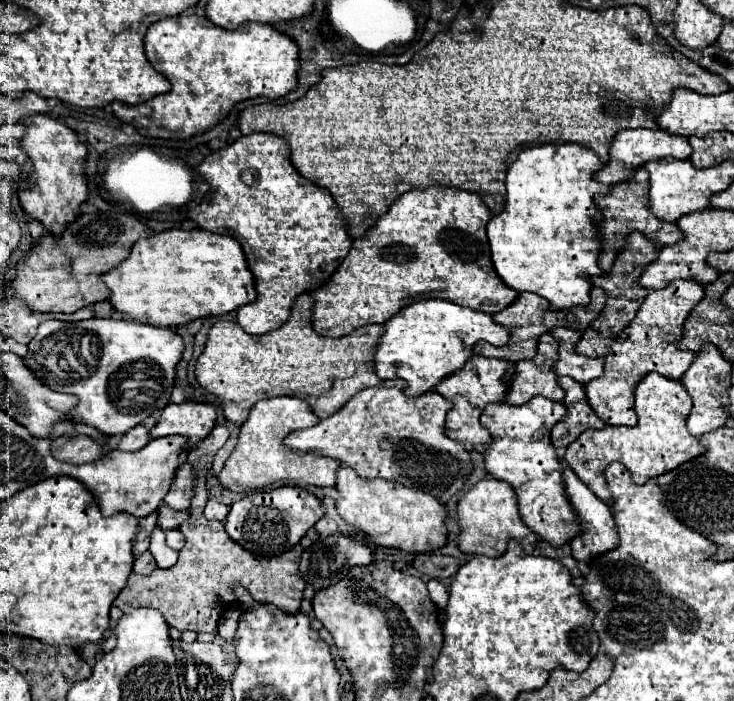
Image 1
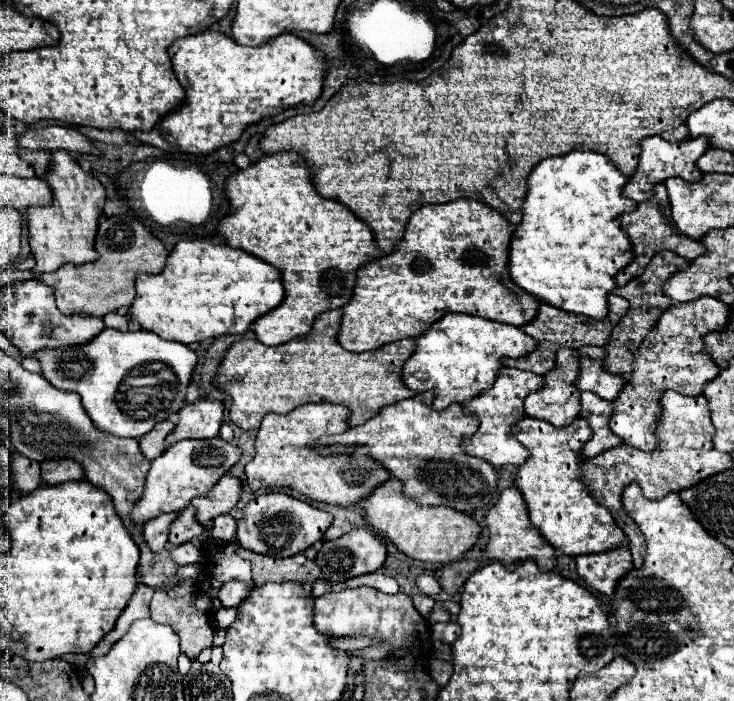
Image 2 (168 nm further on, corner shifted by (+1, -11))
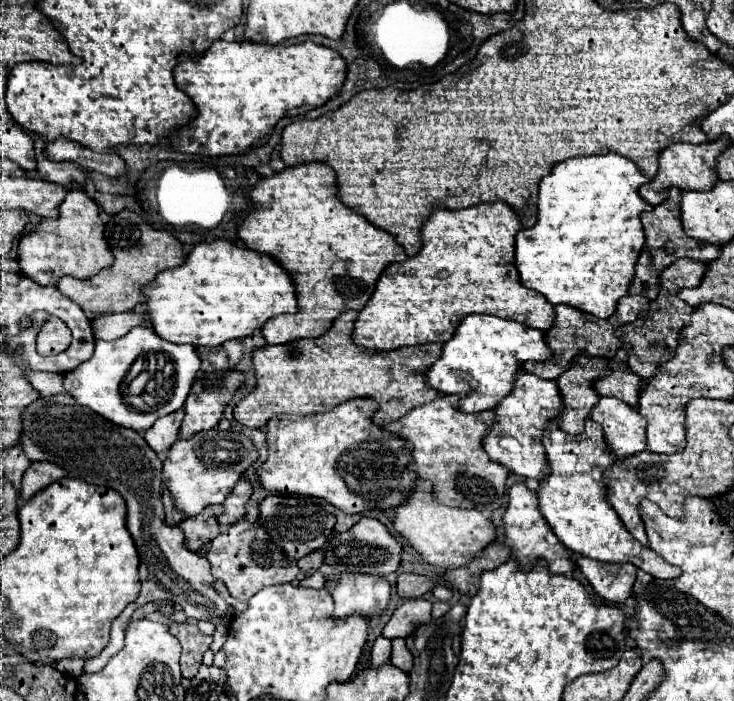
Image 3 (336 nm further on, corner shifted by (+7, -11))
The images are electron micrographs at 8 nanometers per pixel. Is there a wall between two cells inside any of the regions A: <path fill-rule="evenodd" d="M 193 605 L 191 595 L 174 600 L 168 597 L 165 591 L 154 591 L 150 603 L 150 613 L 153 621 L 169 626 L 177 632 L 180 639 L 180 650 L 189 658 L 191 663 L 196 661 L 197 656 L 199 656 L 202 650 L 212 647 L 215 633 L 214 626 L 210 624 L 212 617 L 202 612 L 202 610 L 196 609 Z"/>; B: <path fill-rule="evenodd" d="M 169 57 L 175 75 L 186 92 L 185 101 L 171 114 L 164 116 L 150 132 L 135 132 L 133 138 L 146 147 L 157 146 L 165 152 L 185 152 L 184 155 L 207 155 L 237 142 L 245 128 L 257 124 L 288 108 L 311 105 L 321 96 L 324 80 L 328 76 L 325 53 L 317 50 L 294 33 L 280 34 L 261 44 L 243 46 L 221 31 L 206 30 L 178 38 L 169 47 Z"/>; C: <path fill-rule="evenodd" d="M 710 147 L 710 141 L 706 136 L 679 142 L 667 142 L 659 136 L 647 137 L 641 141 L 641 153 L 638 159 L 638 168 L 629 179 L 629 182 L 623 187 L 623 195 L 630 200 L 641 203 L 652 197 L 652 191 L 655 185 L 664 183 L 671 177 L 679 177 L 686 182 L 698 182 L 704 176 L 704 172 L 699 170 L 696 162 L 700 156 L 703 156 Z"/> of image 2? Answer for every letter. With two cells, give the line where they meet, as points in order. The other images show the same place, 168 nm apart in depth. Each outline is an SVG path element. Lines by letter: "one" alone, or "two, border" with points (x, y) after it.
A: one
B: one
C: one

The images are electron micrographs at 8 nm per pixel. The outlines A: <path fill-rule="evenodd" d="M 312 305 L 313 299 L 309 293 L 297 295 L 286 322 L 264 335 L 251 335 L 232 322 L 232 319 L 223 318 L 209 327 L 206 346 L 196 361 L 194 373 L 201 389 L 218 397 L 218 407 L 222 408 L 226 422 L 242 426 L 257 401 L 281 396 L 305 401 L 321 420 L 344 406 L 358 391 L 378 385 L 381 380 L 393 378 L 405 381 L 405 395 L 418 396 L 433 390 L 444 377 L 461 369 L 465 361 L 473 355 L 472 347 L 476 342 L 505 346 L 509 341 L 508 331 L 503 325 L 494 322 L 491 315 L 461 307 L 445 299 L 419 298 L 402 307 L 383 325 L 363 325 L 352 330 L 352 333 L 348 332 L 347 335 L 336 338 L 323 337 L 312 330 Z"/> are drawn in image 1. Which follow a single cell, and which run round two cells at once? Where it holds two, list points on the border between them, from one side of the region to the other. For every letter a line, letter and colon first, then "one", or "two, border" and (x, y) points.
A: two, border (382, 325), (380, 335), (372, 350), (372, 371), (380, 380)

